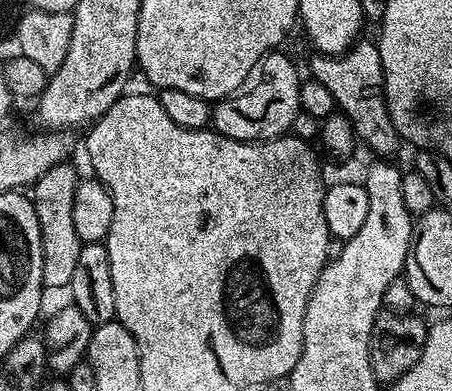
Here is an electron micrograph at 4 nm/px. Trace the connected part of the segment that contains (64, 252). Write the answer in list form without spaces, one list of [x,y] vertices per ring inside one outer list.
[[[70,161],[58,162],[45,176],[41,176],[30,187],[29,197],[35,206],[37,220],[41,228],[41,280],[48,291],[70,287],[73,271],[77,269],[77,259],[81,256],[83,241],[77,236],[73,224],[73,200],[81,175],[71,167]]]

